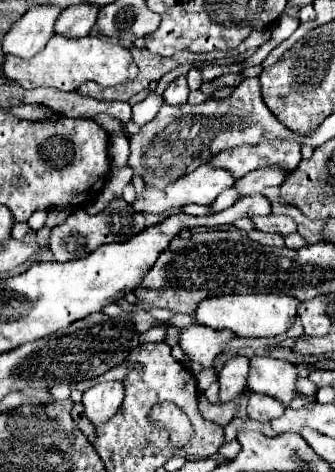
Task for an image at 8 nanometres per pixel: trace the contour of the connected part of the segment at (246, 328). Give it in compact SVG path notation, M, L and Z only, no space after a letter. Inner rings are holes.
M222 295L204 299L194 315L200 325L208 325L212 329L230 329L238 337L276 337L292 327L298 305L300 301L288 295Z

